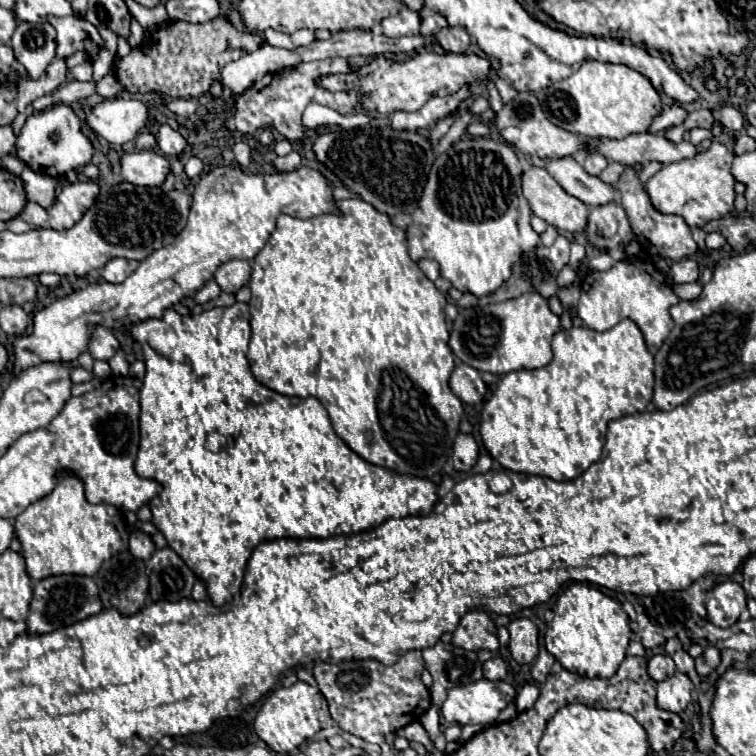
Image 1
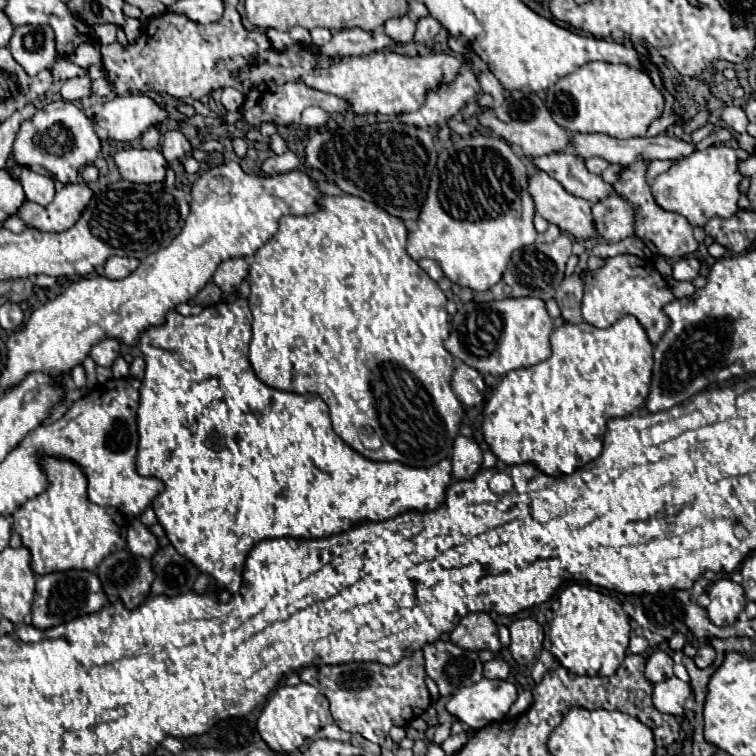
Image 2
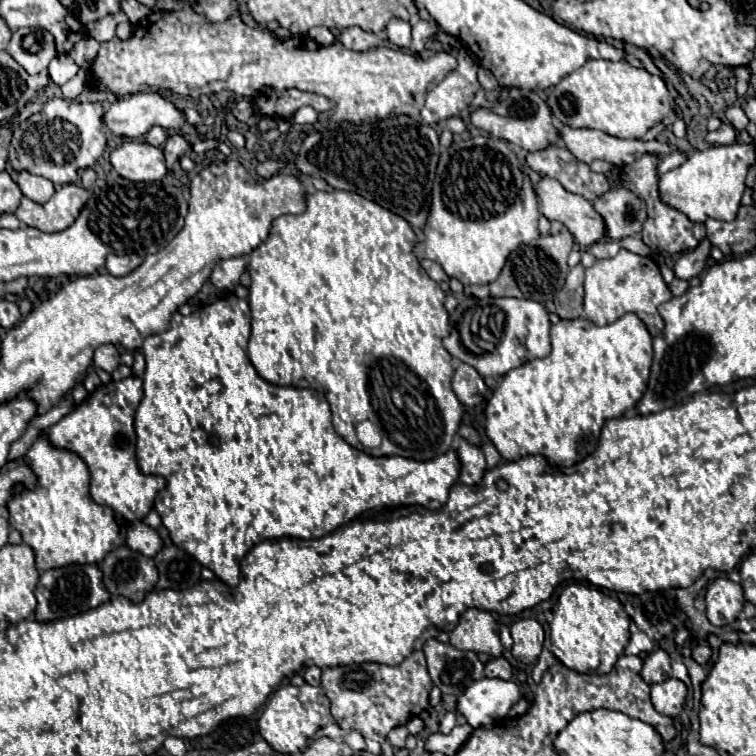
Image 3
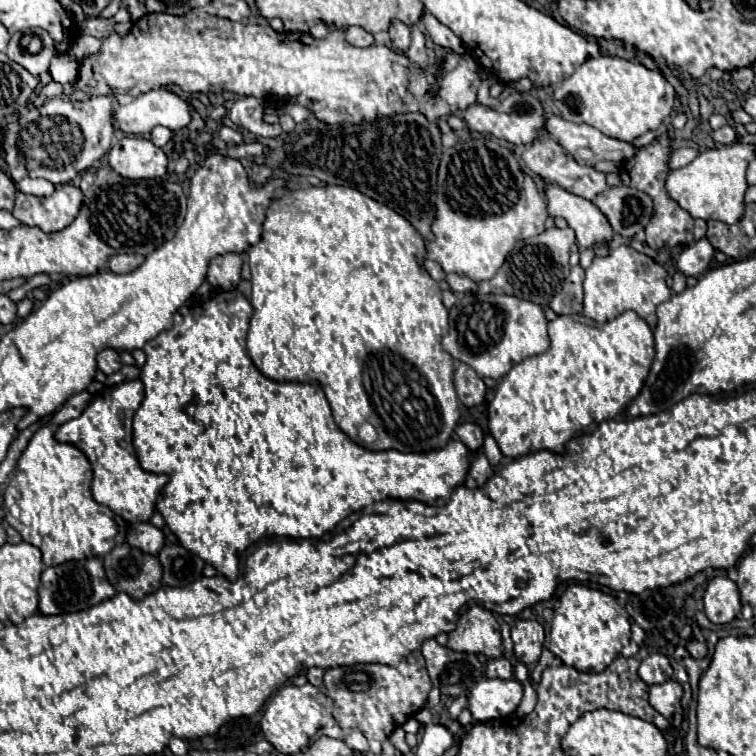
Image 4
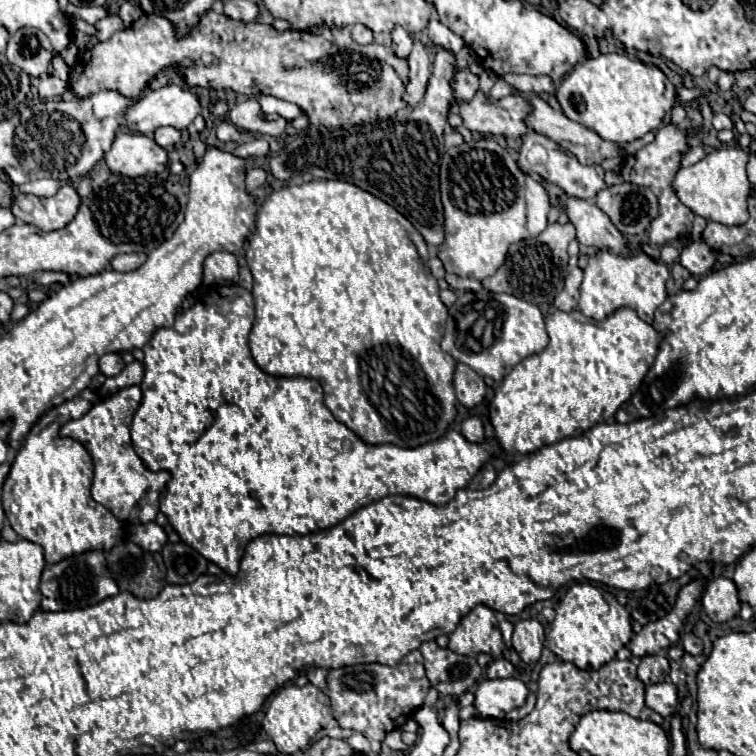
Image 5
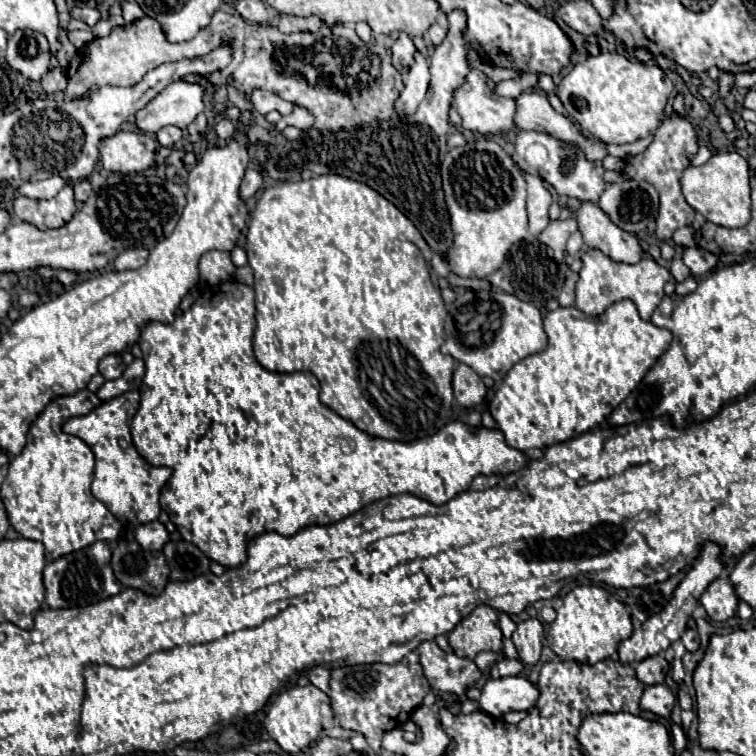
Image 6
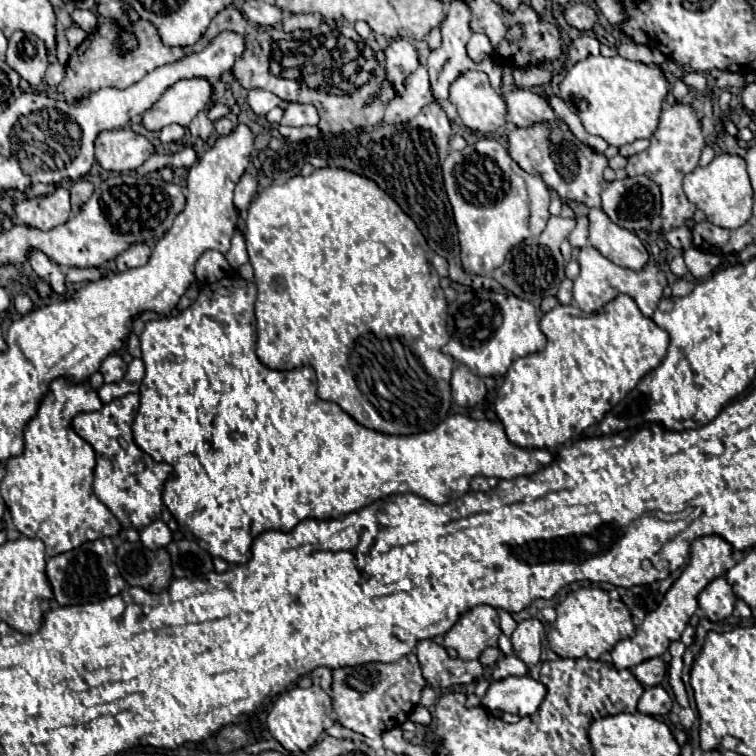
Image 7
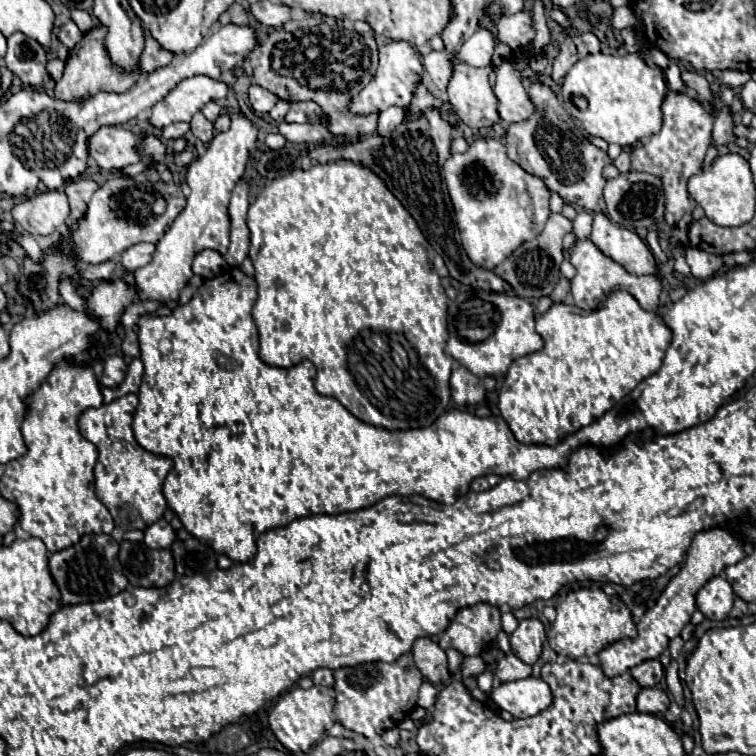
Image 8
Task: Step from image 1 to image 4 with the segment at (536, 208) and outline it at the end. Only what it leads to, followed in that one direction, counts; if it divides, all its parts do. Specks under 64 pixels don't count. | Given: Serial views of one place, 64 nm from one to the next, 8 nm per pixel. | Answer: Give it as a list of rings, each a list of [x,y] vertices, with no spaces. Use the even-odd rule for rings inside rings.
[[[550,184],[546,188],[546,202],[550,216],[566,218],[568,226],[576,232],[580,248],[608,244],[614,238],[614,230],[608,218],[590,200]]]

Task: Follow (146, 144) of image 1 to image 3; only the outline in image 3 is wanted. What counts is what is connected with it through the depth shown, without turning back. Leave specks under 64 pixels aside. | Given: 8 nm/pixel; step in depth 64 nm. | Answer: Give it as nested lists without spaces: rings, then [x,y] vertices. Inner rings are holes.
[[[154,126],[148,134],[146,134],[146,142],[152,144],[152,146],[164,146],[168,138],[168,132],[162,128],[162,126]]]

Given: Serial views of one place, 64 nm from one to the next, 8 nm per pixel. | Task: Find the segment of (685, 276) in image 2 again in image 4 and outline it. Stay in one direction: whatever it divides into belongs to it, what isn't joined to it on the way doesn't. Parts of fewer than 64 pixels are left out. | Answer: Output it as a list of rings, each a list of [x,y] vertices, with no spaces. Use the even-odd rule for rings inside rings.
[[[698,240],[698,242],[692,242],[688,246],[684,246],[682,254],[678,256],[676,260],[676,266],[678,270],[684,272],[684,276],[700,276],[708,270],[710,262],[714,258],[714,248],[712,244],[708,244],[708,240]]]

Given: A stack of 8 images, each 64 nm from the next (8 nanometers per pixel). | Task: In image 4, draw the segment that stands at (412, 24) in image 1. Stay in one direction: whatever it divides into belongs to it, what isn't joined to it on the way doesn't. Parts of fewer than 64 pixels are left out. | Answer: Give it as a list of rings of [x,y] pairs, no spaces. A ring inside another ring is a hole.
[[[394,20],[390,26],[390,38],[396,50],[406,52],[410,46],[410,28],[406,24],[400,24],[400,20]]]

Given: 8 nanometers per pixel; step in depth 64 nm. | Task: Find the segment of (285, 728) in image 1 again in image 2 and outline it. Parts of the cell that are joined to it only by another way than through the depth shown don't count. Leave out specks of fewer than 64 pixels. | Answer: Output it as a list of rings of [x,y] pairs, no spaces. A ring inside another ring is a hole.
[[[300,682],[298,686],[280,686],[266,702],[260,718],[258,718],[258,732],[262,740],[274,752],[294,752],[298,750],[308,738],[312,738],[322,724],[331,724],[332,715],[329,710],[327,698],[320,693],[318,688]]]

